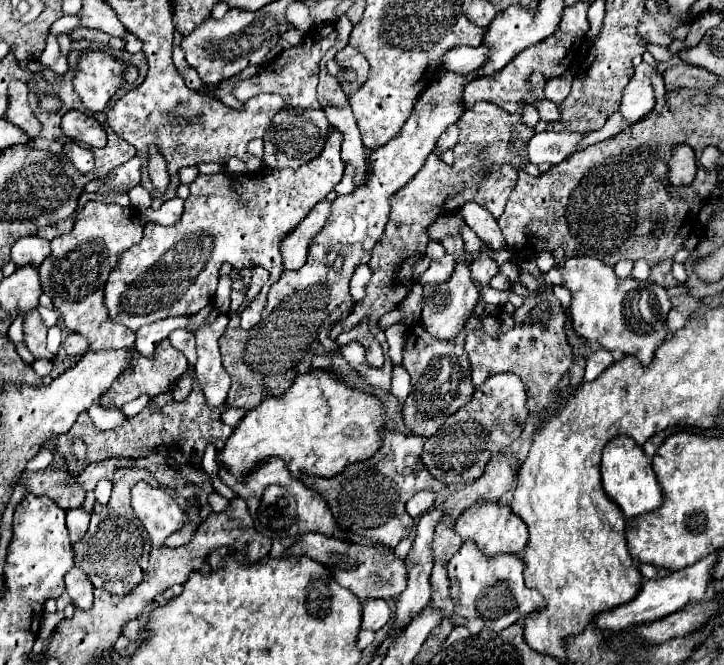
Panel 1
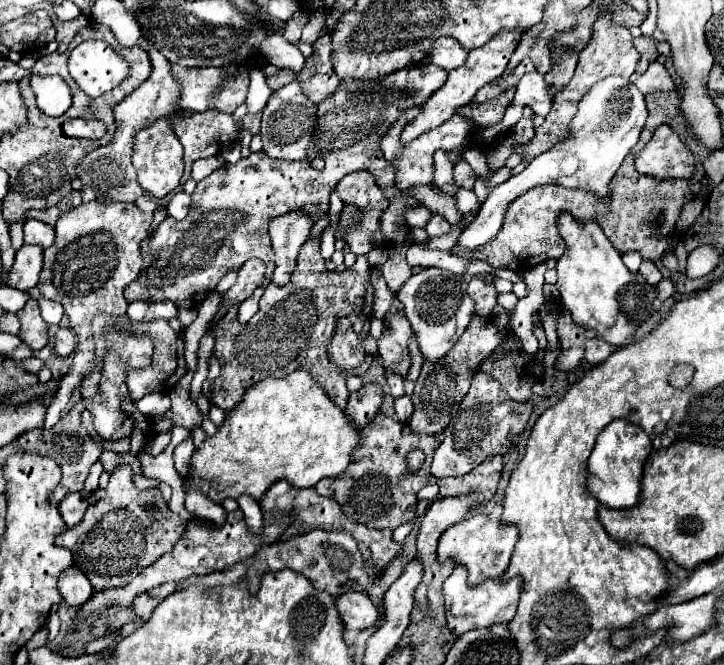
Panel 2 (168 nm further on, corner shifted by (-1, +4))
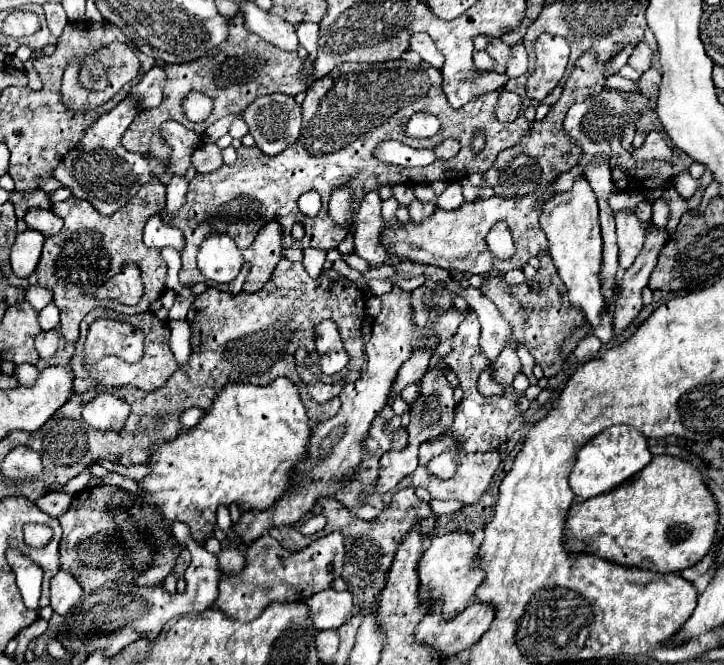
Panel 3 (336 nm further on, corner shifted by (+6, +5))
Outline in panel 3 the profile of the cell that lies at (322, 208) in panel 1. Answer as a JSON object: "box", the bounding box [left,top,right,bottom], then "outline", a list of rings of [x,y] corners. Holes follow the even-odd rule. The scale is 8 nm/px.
{"box":[244,221,284,293],"outline":[[[270,221],[258,231],[256,241],[244,251],[244,257],[250,263],[250,273],[246,277],[246,293],[256,293],[264,287],[276,263],[282,259],[282,251],[284,247],[280,225]]]}

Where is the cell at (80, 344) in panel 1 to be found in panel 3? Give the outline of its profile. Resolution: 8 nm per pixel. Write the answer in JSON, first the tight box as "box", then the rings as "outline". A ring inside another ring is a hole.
{"box":[36,331,58,359],"outline":[[[42,331],[38,337],[36,337],[36,351],[40,353],[42,359],[48,359],[56,353],[58,349],[58,331]]]}

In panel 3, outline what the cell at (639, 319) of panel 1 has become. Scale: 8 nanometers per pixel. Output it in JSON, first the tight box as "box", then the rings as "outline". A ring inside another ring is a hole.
{"box":[540,175,614,343],"outline":[[[582,175],[574,179],[572,189],[560,195],[554,195],[550,201],[542,205],[540,227],[544,229],[546,239],[550,243],[548,251],[558,269],[558,275],[568,287],[570,303],[582,309],[586,321],[592,325],[592,333],[602,343],[608,343],[614,337],[614,331],[612,331],[612,313],[610,311],[602,313],[606,301],[604,301],[604,295],[600,293],[602,237],[600,237],[600,223],[598,223],[598,197]]]}

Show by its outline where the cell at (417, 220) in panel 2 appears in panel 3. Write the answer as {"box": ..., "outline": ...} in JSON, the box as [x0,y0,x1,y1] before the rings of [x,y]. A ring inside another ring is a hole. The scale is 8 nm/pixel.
{"box":[392,185,414,205],"outline":[[[392,185],[392,193],[394,193],[394,197],[396,197],[396,201],[398,203],[402,203],[402,205],[410,205],[412,201],[414,201],[414,191],[412,191],[412,185]]]}

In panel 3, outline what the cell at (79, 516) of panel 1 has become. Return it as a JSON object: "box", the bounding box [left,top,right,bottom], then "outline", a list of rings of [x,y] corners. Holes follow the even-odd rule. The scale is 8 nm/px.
{"box":[34,491,72,517],"outline":[[[52,491],[52,493],[46,493],[44,497],[38,497],[34,503],[44,513],[48,513],[52,517],[60,517],[64,511],[68,511],[70,501],[72,501],[72,497],[68,493],[64,493],[64,491]]]}

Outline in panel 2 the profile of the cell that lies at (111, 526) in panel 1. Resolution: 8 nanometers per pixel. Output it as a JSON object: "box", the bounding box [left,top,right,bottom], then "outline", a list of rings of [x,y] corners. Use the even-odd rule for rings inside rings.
{"box":[57,464,187,590],"outline":[[[119,464],[111,474],[109,486],[91,492],[83,522],[63,532],[57,544],[71,550],[73,564],[83,570],[95,590],[107,590],[129,584],[153,560],[167,554],[183,538],[185,528],[187,520],[169,510],[157,488],[139,490],[133,484],[133,468],[129,464]],[[143,502],[155,502],[163,510],[161,518],[147,516]]]}

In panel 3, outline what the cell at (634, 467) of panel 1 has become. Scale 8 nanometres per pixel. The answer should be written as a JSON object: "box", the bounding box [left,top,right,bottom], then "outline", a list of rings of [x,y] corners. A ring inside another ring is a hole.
{"box":[570,425,652,501],"outline":[[[614,425],[604,431],[600,431],[596,437],[592,437],[580,451],[574,463],[574,469],[570,473],[570,489],[576,493],[578,501],[592,499],[596,495],[608,493],[622,485],[626,479],[630,479],[636,471],[646,467],[650,463],[652,453],[648,451],[646,437],[628,427],[628,425]]]}

